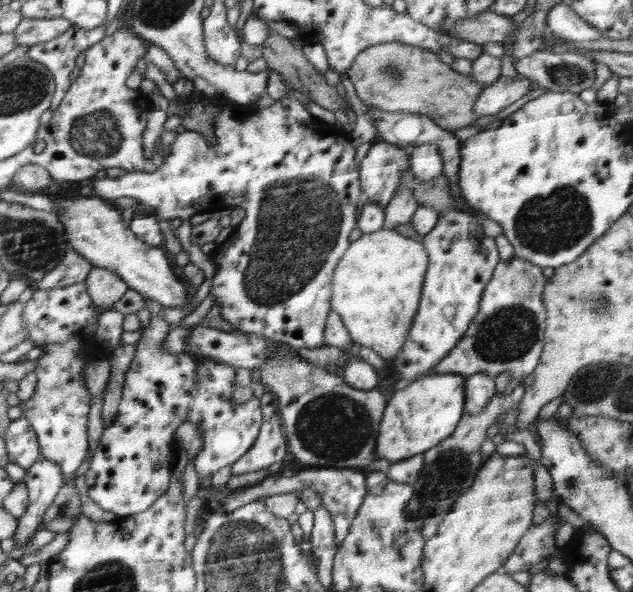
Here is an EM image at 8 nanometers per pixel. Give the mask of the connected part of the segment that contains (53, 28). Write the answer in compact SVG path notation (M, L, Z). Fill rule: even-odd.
M65 17L57 18L24 18L17 27L17 44L35 46L52 41L67 33L75 24Z

